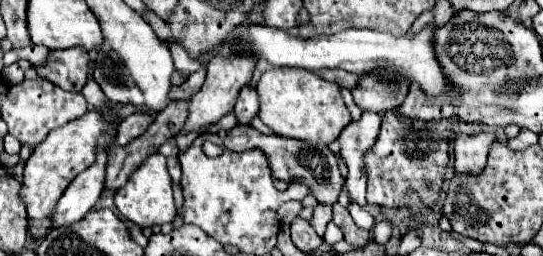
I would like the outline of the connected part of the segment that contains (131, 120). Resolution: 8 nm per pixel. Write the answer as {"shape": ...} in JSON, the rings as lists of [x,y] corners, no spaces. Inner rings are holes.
{"shape":[[[134,113],[126,119],[122,119],[120,125],[118,125],[118,131],[116,131],[118,133],[118,143],[128,145],[136,137],[144,135],[144,131],[152,123],[152,119],[154,119],[154,115],[144,115],[144,113]]]}

